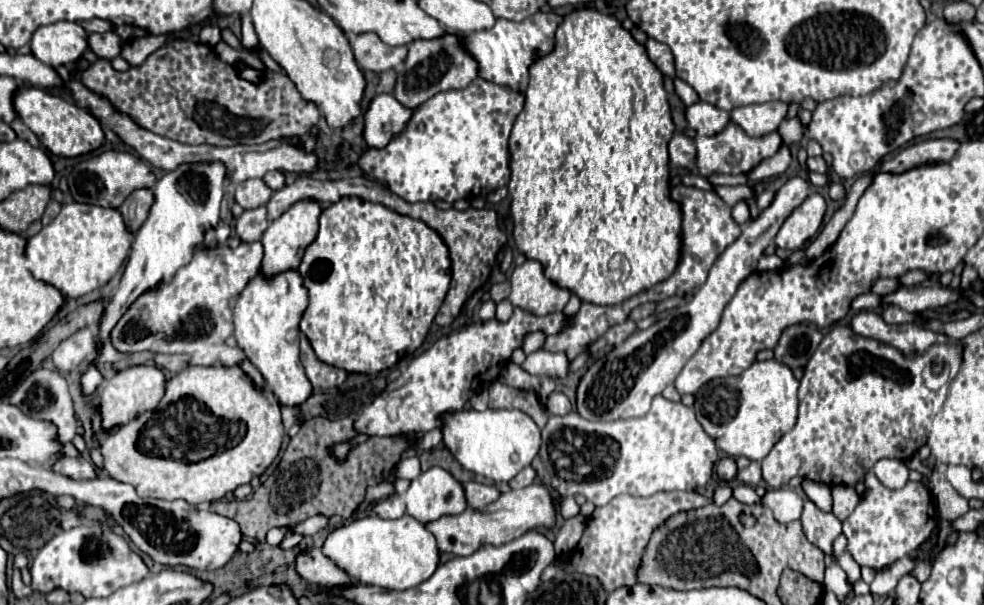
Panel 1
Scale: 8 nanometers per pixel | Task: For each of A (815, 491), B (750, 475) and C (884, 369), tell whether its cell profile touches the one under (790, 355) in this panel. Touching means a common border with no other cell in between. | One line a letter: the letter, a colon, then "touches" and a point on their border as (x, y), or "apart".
A: apart
B: apart
C: touches (814, 351)

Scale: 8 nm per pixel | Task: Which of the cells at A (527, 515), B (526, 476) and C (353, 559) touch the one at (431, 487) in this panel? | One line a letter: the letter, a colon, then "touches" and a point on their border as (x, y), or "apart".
A: touches (444, 515)
B: apart
C: touches (415, 518)

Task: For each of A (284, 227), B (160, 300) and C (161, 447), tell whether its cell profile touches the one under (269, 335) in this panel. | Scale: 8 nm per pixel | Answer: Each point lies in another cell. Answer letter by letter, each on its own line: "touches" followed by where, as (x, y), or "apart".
A: touches (276, 274)
B: touches (235, 304)
C: touches (274, 395)

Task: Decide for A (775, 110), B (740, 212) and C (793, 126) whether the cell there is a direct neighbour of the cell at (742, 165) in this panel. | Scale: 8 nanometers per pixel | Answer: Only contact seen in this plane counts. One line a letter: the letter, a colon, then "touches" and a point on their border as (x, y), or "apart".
A: touches (747, 134)
B: apart
C: touches (779, 137)

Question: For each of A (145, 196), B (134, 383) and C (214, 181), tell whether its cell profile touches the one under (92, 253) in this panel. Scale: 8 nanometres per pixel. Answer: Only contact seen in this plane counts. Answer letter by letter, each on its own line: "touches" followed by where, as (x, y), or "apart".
A: touches (125, 222)
B: apart
C: touches (128, 253)

